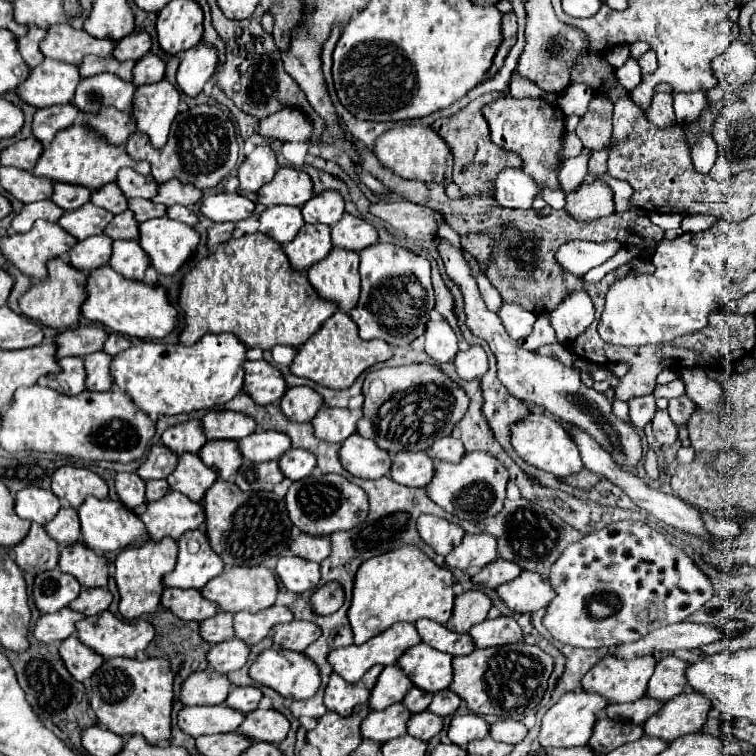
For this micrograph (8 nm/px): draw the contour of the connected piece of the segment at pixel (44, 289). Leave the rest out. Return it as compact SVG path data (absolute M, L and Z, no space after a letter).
M52 259L48 263L48 279L32 285L22 297L20 297L20 309L26 317L54 329L70 329L76 327L82 317L82 305L86 301L86 273L80 269L74 269L64 259Z

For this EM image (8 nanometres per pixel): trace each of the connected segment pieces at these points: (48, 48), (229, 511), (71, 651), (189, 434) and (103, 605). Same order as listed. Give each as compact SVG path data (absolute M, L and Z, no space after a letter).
M68 23L50 27L46 39L42 41L42 53L46 57L66 61L72 65L80 65L86 55L110 57L114 47L116 47L116 41L96 39L88 35L84 29L74 29Z
M218 479L204 497L204 511L210 545L228 567L262 565L266 559L278 557L288 549L292 521L284 499L272 491L242 491L236 483Z
M74 635L60 645L60 655L62 655L68 671L78 681L90 679L92 673L104 663L100 653L94 653L94 649L80 643L80 639L76 639Z
M190 419L186 423L174 425L162 433L162 443L166 447L170 447L176 455L182 455L184 451L198 453L206 441L208 441L208 437L204 433L202 421L198 421L198 419Z
M104 587L82 589L82 595L78 595L78 599L74 599L74 603L70 603L70 607L84 615L98 615L100 611L108 609L112 599L114 599L114 595Z

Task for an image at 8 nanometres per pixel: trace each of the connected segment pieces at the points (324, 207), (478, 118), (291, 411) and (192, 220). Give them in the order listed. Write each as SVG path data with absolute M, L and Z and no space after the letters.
M334 189L318 193L316 197L310 199L310 203L302 207L306 223L326 223L330 227L340 221L342 213L344 213L344 197Z
M492 91L492 93L486 93L482 97L478 97L476 101L472 101L468 107L464 107L462 111L458 111L456 115L452 117L442 117L438 119L432 127L440 133L440 137L450 145L452 153L454 153L454 183L462 189L464 195L470 195L470 193L478 193L478 191L484 191L488 189L490 185L488 183L494 183L496 179L496 173L502 171L504 167L520 167L520 159L518 155L514 153L508 153L504 151L502 147L494 145L490 141L490 129L488 129L488 121L482 113L482 107L504 97L506 93L500 93L500 91Z
M290 387L286 391L286 395L280 401L282 413L290 419L290 421L312 421L316 411L324 405L324 399L318 391L314 391L312 387Z
M172 205L168 209L168 217L176 219L176 221L182 221L186 225L196 225L198 223L198 215L190 207L184 207L184 205Z

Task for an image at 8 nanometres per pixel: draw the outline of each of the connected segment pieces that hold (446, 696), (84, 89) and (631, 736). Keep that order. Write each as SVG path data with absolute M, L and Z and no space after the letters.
M444 689L444 691L434 693L434 699L432 699L432 703L430 703L428 709L432 713L436 713L436 715L446 717L446 715L452 715L458 709L458 705L460 705L460 697L454 691Z
M98 73L80 81L74 103L80 111L98 115L104 107L118 107L120 111L132 109L136 85L124 81L114 73Z
M602 717L596 721L594 725L594 733L590 737L590 747L598 753L598 755L606 755L608 751L624 745L624 743L630 743L630 741L636 741L644 735L644 729L642 725L636 725L636 723L630 723L630 721L616 721L616 719L610 719L610 717Z

